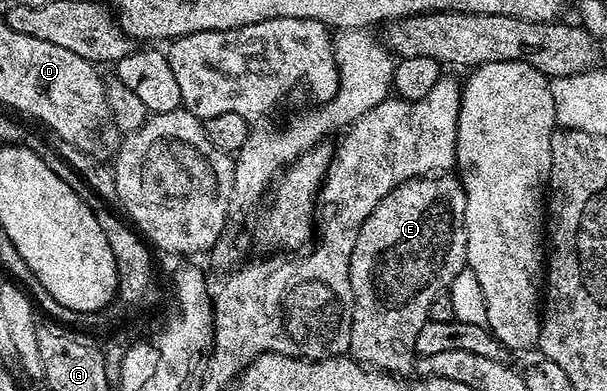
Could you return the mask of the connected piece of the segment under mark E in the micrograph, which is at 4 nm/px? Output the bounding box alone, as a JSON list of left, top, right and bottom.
[349,173,467,373]

